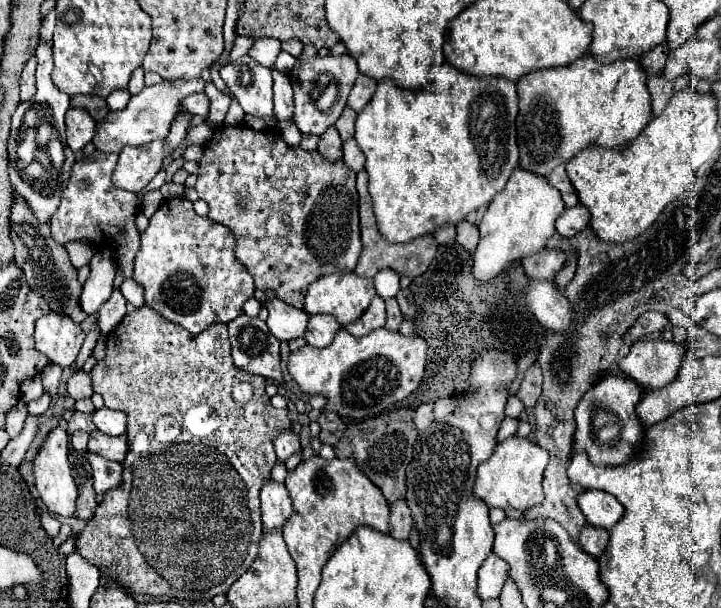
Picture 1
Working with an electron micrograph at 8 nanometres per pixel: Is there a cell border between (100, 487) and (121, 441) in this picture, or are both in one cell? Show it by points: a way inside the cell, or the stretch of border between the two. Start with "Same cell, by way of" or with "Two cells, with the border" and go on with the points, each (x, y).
Two cells, with the border (88, 453), (97, 454), (97, 456), (102, 456), (105, 460), (117, 461), (119, 464), (122, 464)

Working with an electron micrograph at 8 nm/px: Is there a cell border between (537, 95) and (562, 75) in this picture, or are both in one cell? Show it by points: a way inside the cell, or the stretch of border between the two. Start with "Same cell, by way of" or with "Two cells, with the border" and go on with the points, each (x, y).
Same cell, by way of (548, 82)

